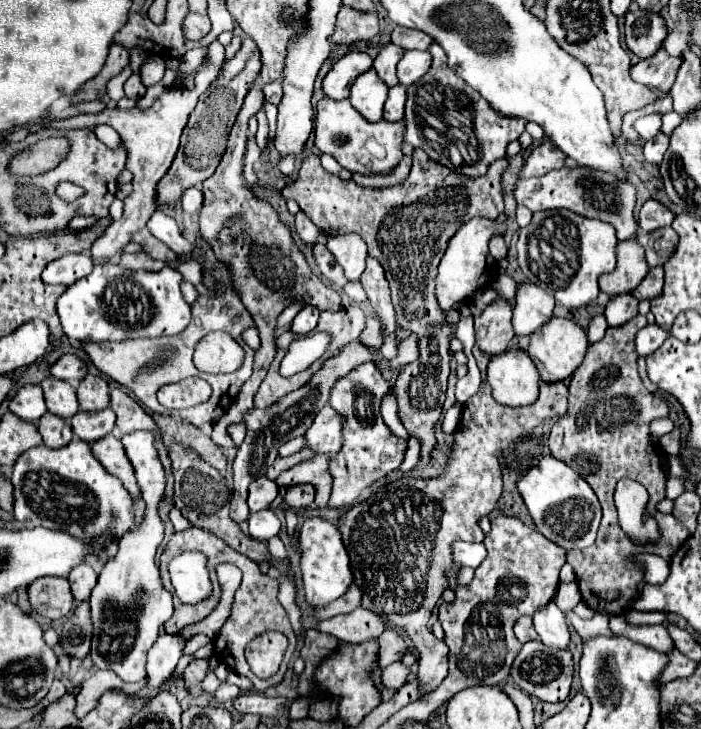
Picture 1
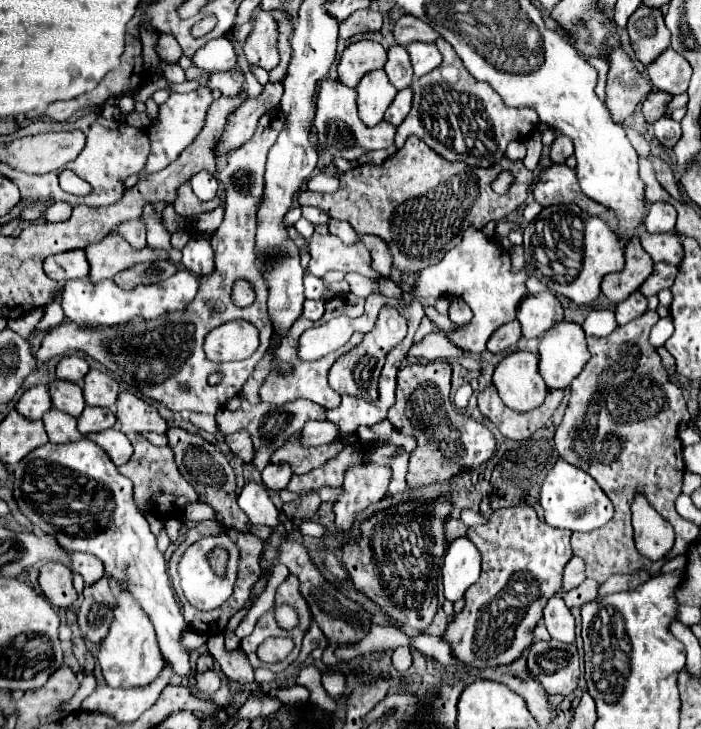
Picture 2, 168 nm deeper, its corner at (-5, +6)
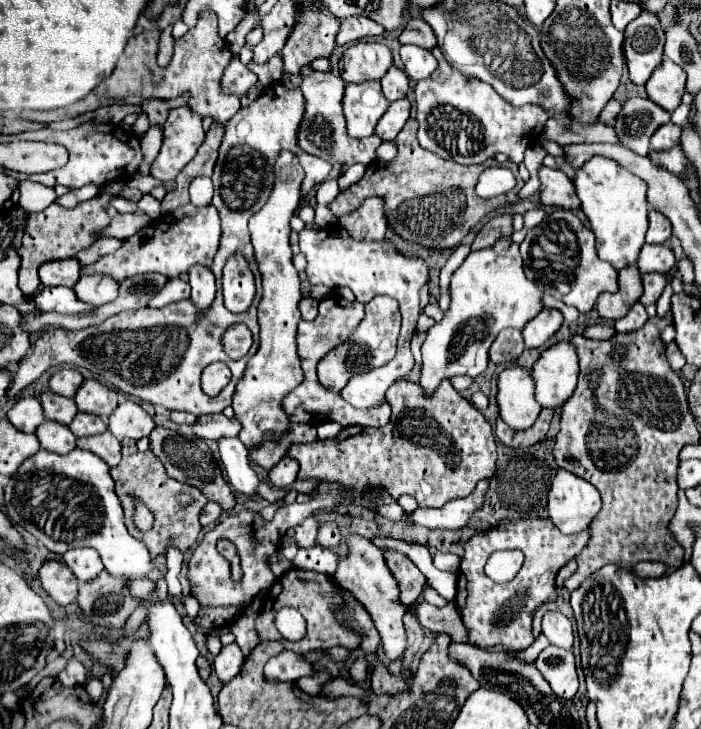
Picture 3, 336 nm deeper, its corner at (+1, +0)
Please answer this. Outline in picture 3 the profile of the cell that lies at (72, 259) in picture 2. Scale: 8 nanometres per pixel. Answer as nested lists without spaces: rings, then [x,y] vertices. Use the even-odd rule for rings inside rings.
[[[77,258],[51,260],[41,266],[41,282],[45,286],[67,286],[73,288],[81,276],[81,264]]]

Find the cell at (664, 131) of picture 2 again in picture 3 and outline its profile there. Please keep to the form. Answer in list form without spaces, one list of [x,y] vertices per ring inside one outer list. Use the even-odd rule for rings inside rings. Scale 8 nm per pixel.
[[[667,122],[661,128],[657,128],[657,132],[651,136],[651,148],[653,150],[665,150],[665,148],[673,148],[673,144],[677,144],[677,140],[681,138],[681,126]]]

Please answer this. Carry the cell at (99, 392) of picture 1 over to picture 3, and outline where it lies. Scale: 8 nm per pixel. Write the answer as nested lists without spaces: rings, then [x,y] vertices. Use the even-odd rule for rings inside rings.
[[[85,380],[75,394],[75,402],[81,412],[89,412],[105,420],[117,408],[117,392],[99,380]]]

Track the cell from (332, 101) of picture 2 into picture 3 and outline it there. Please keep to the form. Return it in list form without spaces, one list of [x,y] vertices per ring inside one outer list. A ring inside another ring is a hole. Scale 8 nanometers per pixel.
[[[301,66],[299,74],[301,74],[299,90],[303,92],[303,98],[305,98],[305,114],[297,130],[299,148],[331,162],[339,170],[345,170],[355,162],[361,162],[365,166],[371,164],[375,160],[375,150],[381,144],[381,138],[375,134],[363,140],[353,140],[351,136],[347,136],[345,116],[341,112],[341,100],[343,100],[343,88],[345,88],[345,82],[341,80],[341,76],[331,72],[319,72],[319,70],[313,70],[311,66]]]

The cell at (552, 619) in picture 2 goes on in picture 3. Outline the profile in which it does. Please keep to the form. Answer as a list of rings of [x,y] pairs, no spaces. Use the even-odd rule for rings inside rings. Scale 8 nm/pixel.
[[[559,610],[545,612],[545,616],[543,616],[543,634],[547,636],[547,640],[553,646],[559,646],[559,648],[565,648],[565,650],[569,650],[573,646],[571,622]]]

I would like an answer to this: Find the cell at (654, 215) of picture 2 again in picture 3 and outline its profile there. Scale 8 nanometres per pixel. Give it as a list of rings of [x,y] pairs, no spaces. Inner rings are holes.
[[[651,210],[651,212],[649,212],[647,242],[649,242],[649,244],[663,244],[663,242],[667,242],[669,238],[671,238],[671,222],[669,222],[663,214]]]

